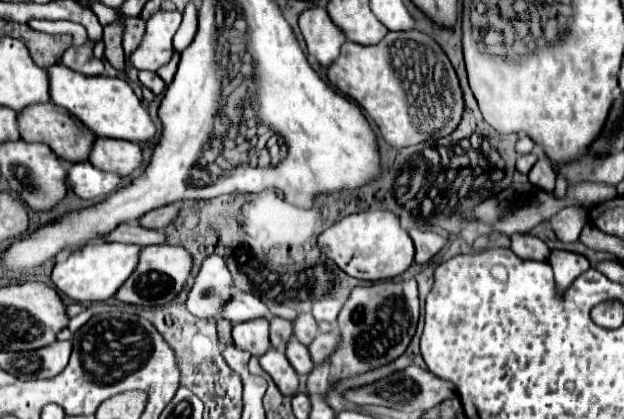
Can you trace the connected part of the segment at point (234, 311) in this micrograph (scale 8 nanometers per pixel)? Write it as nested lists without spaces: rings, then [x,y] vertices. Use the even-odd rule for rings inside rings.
[[[234,290],[230,300],[222,306],[220,316],[230,320],[230,322],[246,322],[248,318],[270,318],[270,312],[264,302],[260,302],[258,296],[242,290]]]

